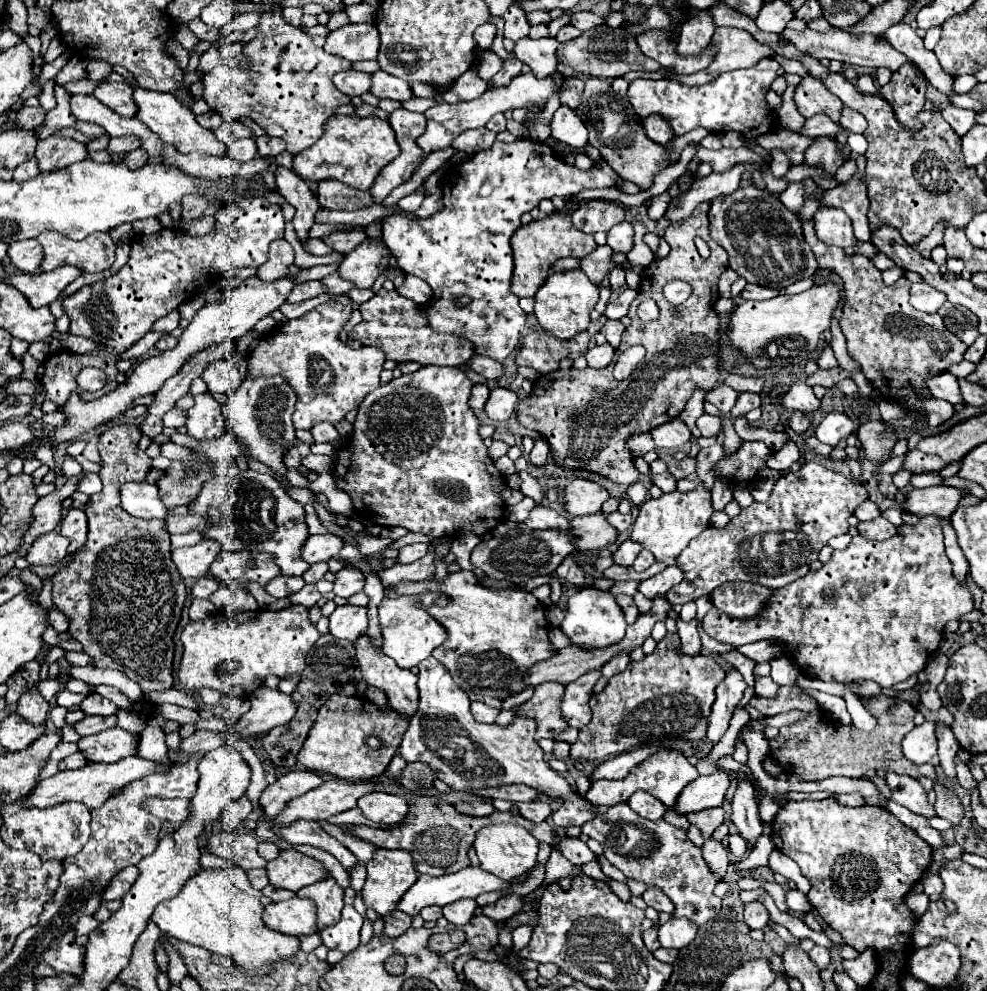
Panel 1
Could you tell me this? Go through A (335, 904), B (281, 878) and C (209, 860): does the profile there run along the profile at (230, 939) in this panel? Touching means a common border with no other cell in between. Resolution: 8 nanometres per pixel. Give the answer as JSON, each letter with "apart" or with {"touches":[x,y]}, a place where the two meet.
{"A":"apart","B":"apart","C":{"touches":[216,869]}}

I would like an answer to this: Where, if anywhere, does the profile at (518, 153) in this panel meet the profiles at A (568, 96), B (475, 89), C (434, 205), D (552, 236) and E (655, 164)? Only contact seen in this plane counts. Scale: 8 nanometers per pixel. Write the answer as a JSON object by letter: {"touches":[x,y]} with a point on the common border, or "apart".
{"A":"apart","B":"apart","C":{"touches":[434,213]},"D":{"touches":[513,264]},"E":{"touches":[612,167]}}

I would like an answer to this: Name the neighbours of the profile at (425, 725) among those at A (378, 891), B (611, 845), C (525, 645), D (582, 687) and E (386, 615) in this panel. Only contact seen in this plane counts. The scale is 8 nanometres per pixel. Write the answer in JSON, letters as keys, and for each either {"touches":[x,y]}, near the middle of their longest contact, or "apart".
{"A":"apart","B":{"touches":[589,820]},"C":{"touches":[449,675]},"D":"apart","E":{"touches":[424,659]}}

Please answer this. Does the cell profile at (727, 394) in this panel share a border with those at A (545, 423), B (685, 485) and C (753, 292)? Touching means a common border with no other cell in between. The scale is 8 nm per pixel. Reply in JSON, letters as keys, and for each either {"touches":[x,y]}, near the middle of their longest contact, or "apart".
{"A":{"touches":[712,387]},"B":"apart","C":"apart"}

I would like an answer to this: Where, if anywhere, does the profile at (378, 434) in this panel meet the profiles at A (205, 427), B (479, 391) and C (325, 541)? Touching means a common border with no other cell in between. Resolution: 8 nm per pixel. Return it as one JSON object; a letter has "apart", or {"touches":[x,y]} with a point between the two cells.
{"A":"apart","B":{"touches":[469,398]},"C":"apart"}

